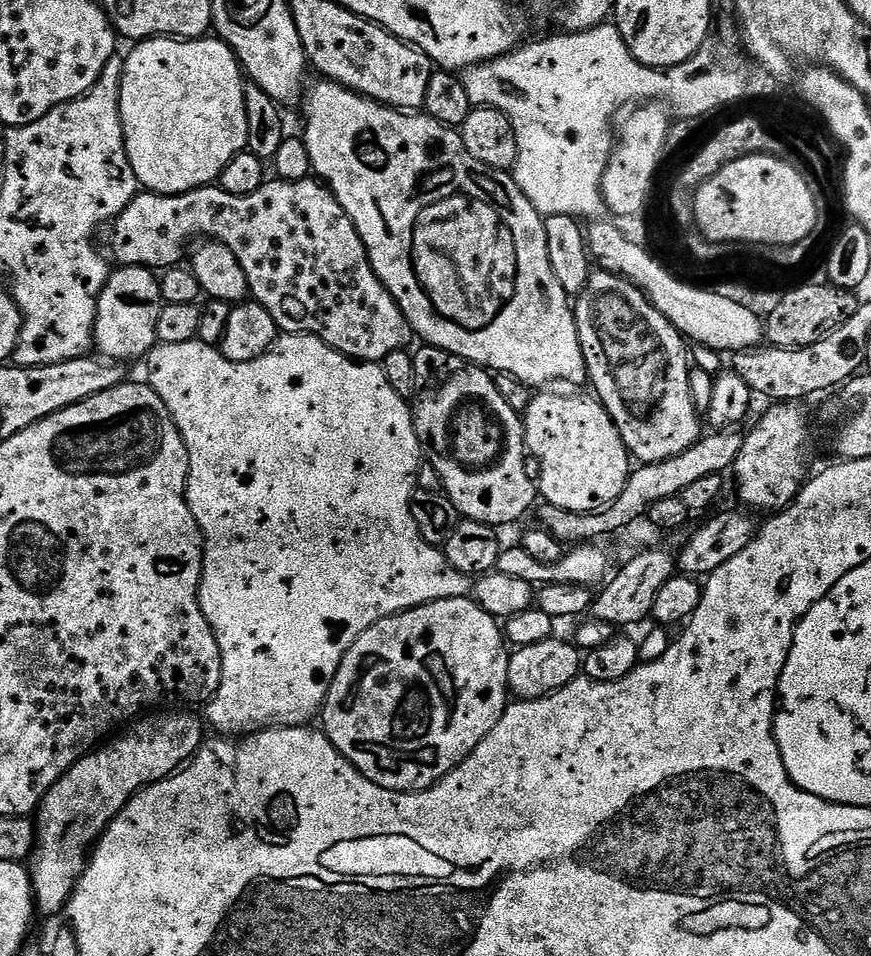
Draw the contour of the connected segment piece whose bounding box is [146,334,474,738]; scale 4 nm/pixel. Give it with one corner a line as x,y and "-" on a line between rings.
303,334
277,335
276,341
268,348
268,352
254,358
254,362
230,362
221,354
219,347
204,344
201,340
194,339
190,342
174,342
173,344
157,343
156,347
148,353
146,363
148,363
147,383
158,394
158,398
162,398
166,410
170,410
172,420
178,426
178,430
184,439
184,445
188,451
188,505
198,522
201,534
204,536
204,573
200,575
200,605
206,622
210,622
210,630
218,642
218,650
222,658
220,685
214,694
214,698
209,700
206,705
206,711
208,711
206,720
211,731
212,728
216,731
213,733
224,738
243,738
265,728
298,728
311,725
315,721
312,719
315,716
317,719
321,715
324,700
328,697
328,691
334,682
334,674
338,674
338,666
342,666
342,658
346,658
346,650
350,650
350,646
354,646
354,642
358,642
360,635
366,630
370,630
370,626
374,626
380,620
385,620
388,616
396,616
399,612
408,612
412,608
429,604
435,600
449,600
459,596
468,596
473,591
474,584
470,577
454,570
454,566
450,566
450,562
444,557
443,551
437,545
426,542
426,538
422,538
422,534
418,530
418,522
414,522
412,495
418,491
418,477
422,467
422,449
418,424
414,419
414,412
409,401
403,400
398,394
398,390
394,390
394,386
390,386
383,367
379,363
349,360
347,356
344,356
341,352
336,352
317,336

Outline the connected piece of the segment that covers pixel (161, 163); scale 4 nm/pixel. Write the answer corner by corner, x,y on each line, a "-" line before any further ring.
153,38
151,40
141,40
135,45
136,48
129,56
126,56
124,60
124,77
120,83
120,117
122,118
122,130
124,131
124,145
126,146
126,154
130,158
130,166
134,170
136,175
137,185
141,189
149,192
156,192
160,196
181,196
183,192
189,192
195,188
207,188
215,185
219,181
222,170
226,170
226,166
230,166
230,158
234,158
238,153
245,151
248,147
248,127
246,126
246,98
244,97
244,85
246,83
246,77
240,66
240,59
232,53
232,48
228,44
224,43
219,38
197,38
194,40
185,40
183,38

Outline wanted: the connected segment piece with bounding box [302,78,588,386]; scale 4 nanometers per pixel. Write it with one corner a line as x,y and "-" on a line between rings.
320,78
317,81
313,88
311,85
307,89
302,101
302,113
304,112
302,139
306,150
310,150
312,171
331,188
342,210
346,210
350,222
354,222
364,248
368,251
370,262
374,266
374,274
378,274
386,290
390,290
390,294
396,299
396,305
402,310
413,333
419,339
421,336
425,345
441,348
444,352
469,360
471,364
491,370
493,373
514,374
514,378
530,386
537,386
536,384
548,386
551,385
548,384
551,380
565,380
568,384
585,383
588,380
588,367
578,338
576,313
566,290
562,290
562,282
554,278
554,266
550,266
550,258
546,250
545,217
540,215
539,210
530,202
530,198
522,194
522,190
516,184
515,175
503,168
491,168
478,162
478,158
474,158
474,154
466,150
457,129
439,124
427,114
409,114
404,110
389,108
386,104
369,100
367,96
351,92
349,88
344,88
327,78

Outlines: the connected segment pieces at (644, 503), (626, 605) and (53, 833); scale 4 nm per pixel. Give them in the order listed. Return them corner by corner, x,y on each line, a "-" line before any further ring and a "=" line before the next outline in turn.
739,431
712,432
701,435
700,441
690,450
678,454
669,460
654,462
653,464
640,464
629,475
626,486
618,498
609,508
603,508
601,512
575,512
574,510
562,510
558,506
544,502
539,505
539,523
548,529
558,542
565,546
583,546
593,542
600,542
603,536
612,536
623,528
631,526
635,520
643,521
654,502
662,502
666,498
680,497
682,490
709,474
724,474
735,465
738,454
744,445
744,436
=
648,548
645,552
638,553
633,560
628,560
621,566
616,577
613,575
599,589
601,592
595,593
590,609
591,619
617,626
640,624
644,619
647,621
652,614
654,598
658,598
658,590
662,590
662,586
666,586
666,582
670,582
677,572
677,557
673,553
671,556
664,548
=
160,711
137,719
127,729
129,732
125,736
117,735
112,738
117,738
117,740
109,739
103,746
97,747
74,766
67,768
62,774
62,778
58,778
58,782
54,782
52,789
40,801
40,807
34,816
34,847
30,857
30,875
32,894
36,898
36,907
41,913
45,912
46,915
52,916
55,912
63,913
65,911
67,902
76,888
77,880
88,867
90,853
96,847
96,841
108,829
109,822
132,801
132,797
136,793
141,792
150,784
167,780
173,772
185,767
200,751
201,744
205,743
204,728
206,732
206,724
201,717
200,721
192,713
195,711

